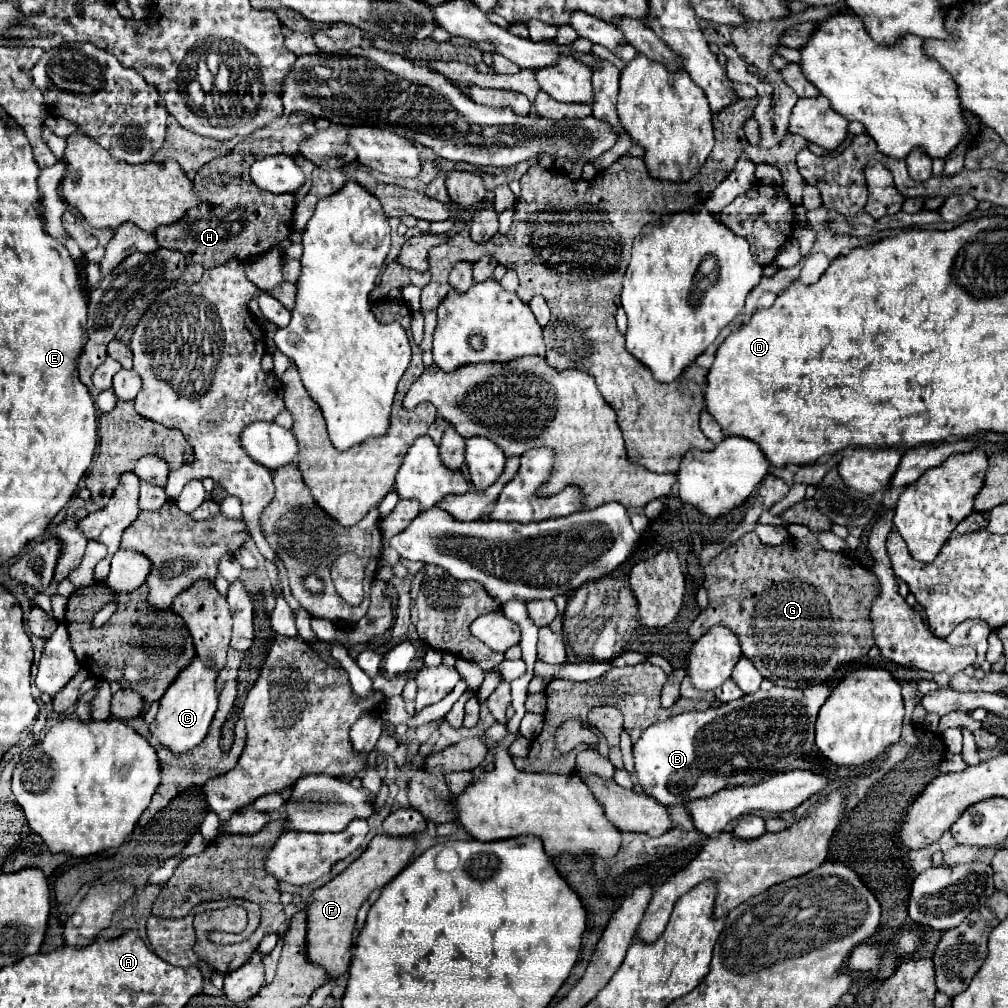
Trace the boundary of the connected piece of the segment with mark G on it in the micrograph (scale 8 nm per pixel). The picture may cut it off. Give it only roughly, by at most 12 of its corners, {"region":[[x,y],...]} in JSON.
{"region":[[816,534],[706,566],[696,642],[730,628],[778,686],[874,646],[876,576]]}

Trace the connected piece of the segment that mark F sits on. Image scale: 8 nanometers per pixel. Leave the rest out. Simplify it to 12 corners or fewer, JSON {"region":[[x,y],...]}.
{"region":[[374,836],[308,898],[308,958],[350,966],[358,908],[408,864],[414,838]]}

